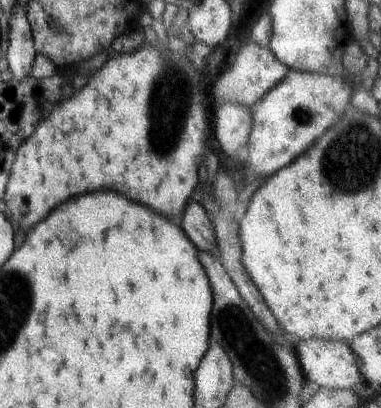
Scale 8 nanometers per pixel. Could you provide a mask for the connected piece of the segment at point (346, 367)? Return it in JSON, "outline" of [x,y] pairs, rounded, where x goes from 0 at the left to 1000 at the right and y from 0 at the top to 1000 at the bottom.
{"outline":[[[801,833],[780,843],[780,887],[803,931],[837,941],[840,951],[919,953],[937,946],[953,926],[942,907],[940,880],[906,838],[874,833]]]}

